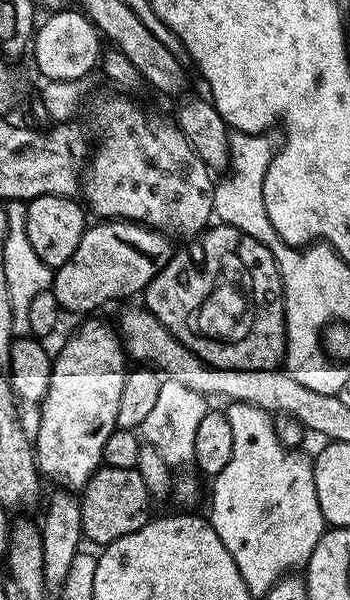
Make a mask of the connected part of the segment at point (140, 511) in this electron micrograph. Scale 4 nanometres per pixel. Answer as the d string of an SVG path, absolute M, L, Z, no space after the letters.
M97 468L96 473L89 478L88 485L79 493L78 499L82 514L83 539L93 540L97 546L109 544L118 538L126 538L126 534L134 534L134 530L142 530L142 526L146 526L150 519L150 497L146 482L142 482L142 474L138 474L136 468Z

